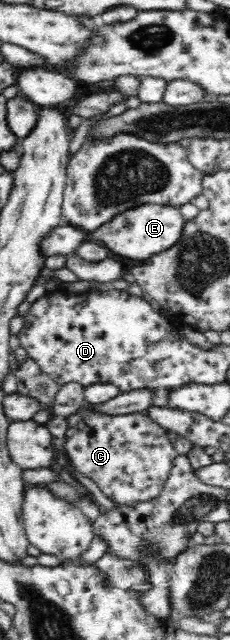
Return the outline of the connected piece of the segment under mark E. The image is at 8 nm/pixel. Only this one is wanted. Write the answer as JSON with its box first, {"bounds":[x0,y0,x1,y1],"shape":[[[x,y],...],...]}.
{"bounds":[90,203,185,261],"shape":[[[147,203],[115,215],[96,231],[90,232],[90,239],[102,241],[113,257],[120,255],[126,259],[142,261],[169,250],[175,243],[178,243],[182,237],[185,223],[179,208]]]}

